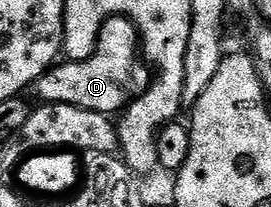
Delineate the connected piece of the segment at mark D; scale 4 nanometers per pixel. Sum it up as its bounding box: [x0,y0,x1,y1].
[33,16,152,117]

